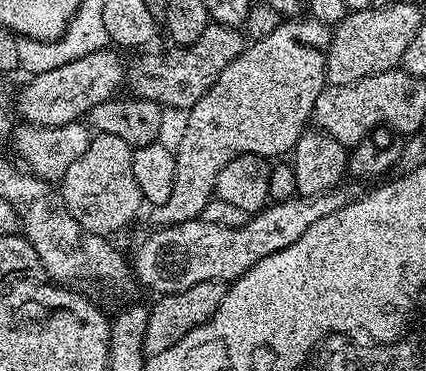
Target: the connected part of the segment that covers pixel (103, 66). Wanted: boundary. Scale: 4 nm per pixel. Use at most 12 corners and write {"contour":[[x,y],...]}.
{"contour":[[117,51],[40,72],[16,96],[28,124],[64,126],[115,99]]}

